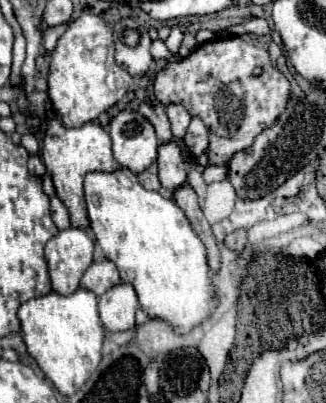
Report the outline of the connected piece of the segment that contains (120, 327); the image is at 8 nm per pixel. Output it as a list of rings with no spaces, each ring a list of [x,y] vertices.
[[[120,283],[98,297],[98,315],[106,331],[126,331],[134,327],[138,297],[132,285]]]

